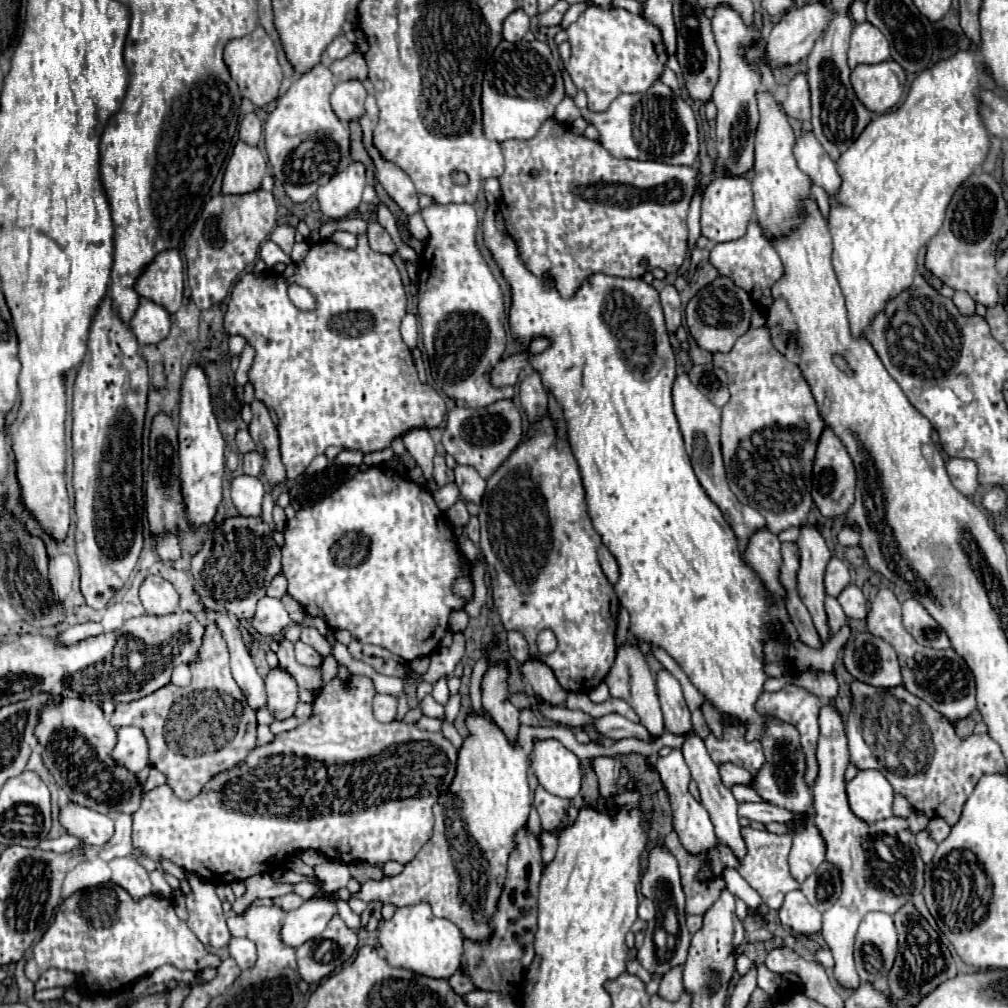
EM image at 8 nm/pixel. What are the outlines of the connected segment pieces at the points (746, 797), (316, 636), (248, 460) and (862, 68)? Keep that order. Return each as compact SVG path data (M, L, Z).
M737 784L731 788L731 792L738 802L763 802L763 799L748 786Z
M303 627L303 631L301 631L301 641L307 643L307 645L311 645L313 649L317 649L323 657L327 657L327 655L331 653L329 641L327 641L315 627Z
M251 451L243 457L243 471L247 475L259 475L263 471L263 457L257 451Z
M891 59L877 65L857 65L851 71L851 83L857 99L871 113L881 115L899 103L905 87L905 71Z

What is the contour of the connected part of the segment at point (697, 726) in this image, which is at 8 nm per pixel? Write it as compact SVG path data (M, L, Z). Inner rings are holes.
M695 709L693 711L693 731L701 737L701 739L705 739L711 731L709 731L709 727L707 727L707 723L705 723L705 719L703 719L703 713L701 713L701 709Z

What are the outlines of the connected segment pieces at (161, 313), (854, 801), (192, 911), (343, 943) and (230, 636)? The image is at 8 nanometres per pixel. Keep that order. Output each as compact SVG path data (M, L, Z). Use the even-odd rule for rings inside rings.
M141 299L135 317L131 319L129 325L141 345L153 345L169 335L171 315L161 305L149 299Z
M859 771L855 779L847 783L847 797L851 811L867 823L893 815L893 787L885 775L881 775L881 771Z
M189 875L191 895L187 895L187 911L189 929L197 935L197 939L205 947L225 947L231 939L231 933L225 925L225 915L221 909L221 901L215 893L215 885L203 881L197 875Z
M339 915L331 919L321 937L303 943L297 949L297 965L303 981L317 983L341 969L357 949L357 935L341 921Z
M213 611L207 613L209 621L217 623L227 645L231 651L231 671L233 671L233 679L237 681L237 685L241 687L249 707L253 711L261 711L267 709L265 703L265 687L263 687L263 677L257 673L257 667L249 655L247 645L243 643L241 631L237 629L237 625L229 619L229 615L225 611Z

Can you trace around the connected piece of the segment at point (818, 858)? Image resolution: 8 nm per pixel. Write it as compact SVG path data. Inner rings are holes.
M815 825L793 835L793 847L789 853L789 871L793 879L803 883L825 861L825 841Z

